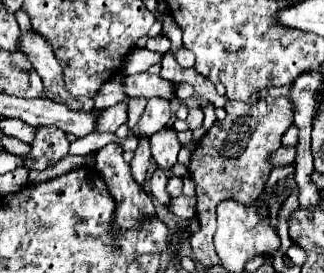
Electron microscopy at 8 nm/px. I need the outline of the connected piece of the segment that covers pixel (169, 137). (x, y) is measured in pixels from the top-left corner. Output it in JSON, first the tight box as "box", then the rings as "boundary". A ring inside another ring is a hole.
{"box":[151,125,181,169],"boundary":[[[171,125],[157,131],[157,135],[151,135],[151,155],[161,169],[167,169],[177,163],[179,149],[181,143],[177,139],[177,131]]]}

